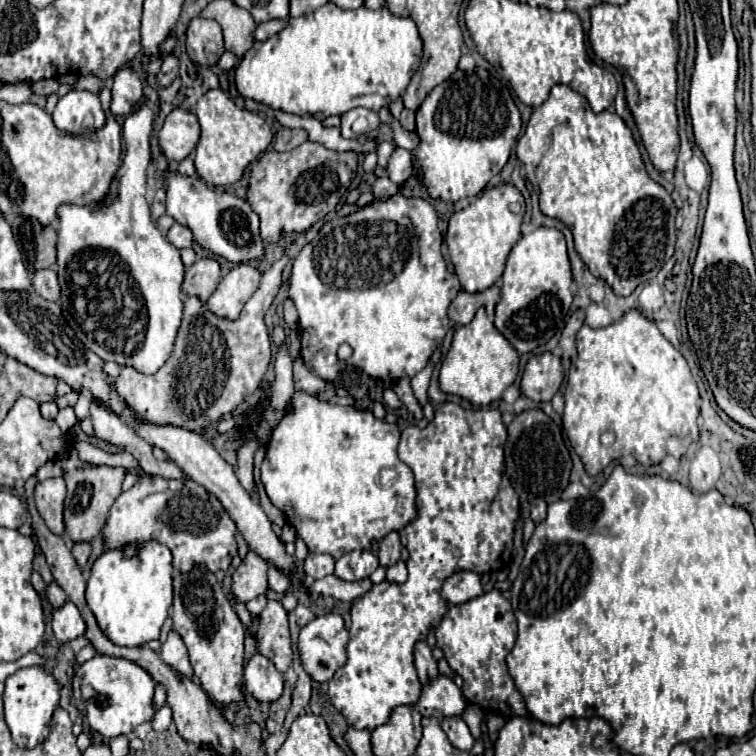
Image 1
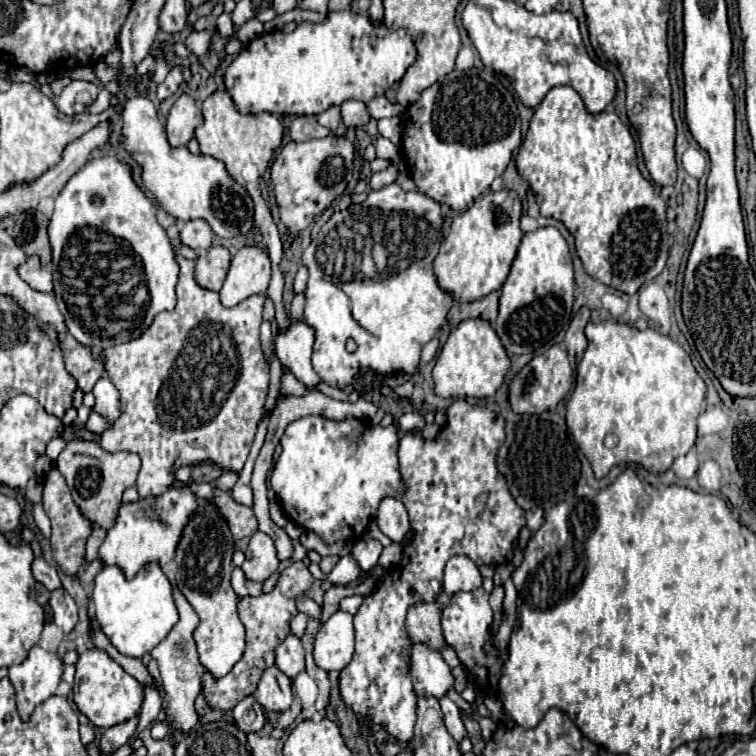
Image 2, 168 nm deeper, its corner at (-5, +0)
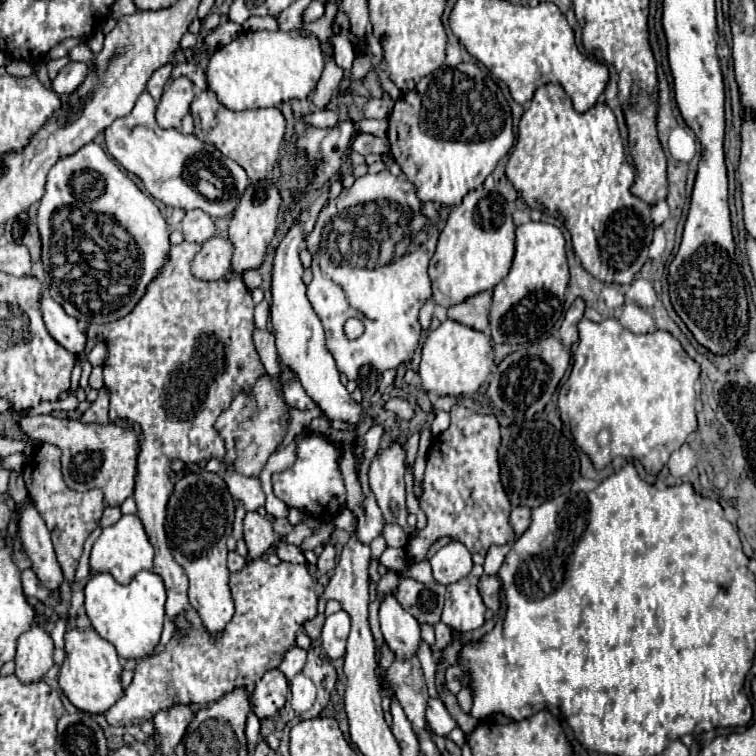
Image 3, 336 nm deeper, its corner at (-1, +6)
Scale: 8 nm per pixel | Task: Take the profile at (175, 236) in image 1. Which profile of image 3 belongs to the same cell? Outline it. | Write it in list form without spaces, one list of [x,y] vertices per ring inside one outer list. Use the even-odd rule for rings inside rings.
[[[189,210],[181,222],[183,226],[183,236],[187,242],[197,242],[203,244],[215,234],[215,226],[209,214],[203,210]]]

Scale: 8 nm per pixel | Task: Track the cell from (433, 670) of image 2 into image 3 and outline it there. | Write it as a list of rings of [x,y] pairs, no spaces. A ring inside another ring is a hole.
[[[393,594],[385,596],[379,608],[381,632],[395,656],[417,656],[421,646],[419,622],[401,608]]]

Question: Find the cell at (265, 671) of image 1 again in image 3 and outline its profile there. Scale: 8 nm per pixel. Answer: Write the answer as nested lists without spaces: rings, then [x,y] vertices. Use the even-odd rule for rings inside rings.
[[[269,670],[251,694],[253,712],[263,720],[275,716],[285,706],[285,696],[289,692],[289,682],[281,670]]]

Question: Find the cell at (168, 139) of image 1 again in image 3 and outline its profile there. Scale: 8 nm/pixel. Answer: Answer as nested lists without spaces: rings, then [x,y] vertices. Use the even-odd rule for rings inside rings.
[[[185,76],[171,80],[165,86],[163,98],[157,106],[157,124],[161,128],[181,128],[183,116],[189,112],[189,104],[193,102],[193,86]]]

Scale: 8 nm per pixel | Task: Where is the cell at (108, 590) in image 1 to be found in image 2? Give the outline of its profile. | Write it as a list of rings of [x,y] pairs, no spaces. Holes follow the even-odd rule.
[[[149,564],[147,568],[137,572],[133,580],[127,580],[117,566],[105,566],[95,578],[91,600],[101,630],[123,656],[141,658],[143,654],[151,652],[177,622],[171,582],[167,580],[159,564]]]

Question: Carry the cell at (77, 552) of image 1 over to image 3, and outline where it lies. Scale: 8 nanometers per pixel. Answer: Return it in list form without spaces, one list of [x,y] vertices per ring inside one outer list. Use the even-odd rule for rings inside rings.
[[[105,508],[99,526],[101,526],[101,528],[107,528],[107,526],[115,524],[119,518],[121,518],[121,510],[119,510],[119,508]]]

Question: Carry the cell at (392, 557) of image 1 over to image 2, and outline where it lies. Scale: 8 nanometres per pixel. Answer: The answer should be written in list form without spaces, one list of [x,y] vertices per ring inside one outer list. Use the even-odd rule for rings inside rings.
[[[383,498],[377,510],[377,524],[383,534],[387,534],[393,542],[401,542],[409,532],[409,516],[407,508],[397,498]]]

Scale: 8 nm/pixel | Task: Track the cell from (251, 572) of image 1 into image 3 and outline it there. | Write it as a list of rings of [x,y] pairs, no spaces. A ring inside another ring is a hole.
[[[247,512],[243,524],[243,538],[247,544],[247,562],[261,558],[277,540],[277,534],[271,528],[271,522],[257,512]]]

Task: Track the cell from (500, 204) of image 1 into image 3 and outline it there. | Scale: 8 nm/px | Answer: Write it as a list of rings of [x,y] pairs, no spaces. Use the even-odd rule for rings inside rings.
[[[471,190],[463,202],[451,210],[437,250],[429,264],[433,300],[441,306],[453,306],[473,294],[493,290],[507,276],[515,252],[515,224],[507,212],[507,202],[497,192]]]

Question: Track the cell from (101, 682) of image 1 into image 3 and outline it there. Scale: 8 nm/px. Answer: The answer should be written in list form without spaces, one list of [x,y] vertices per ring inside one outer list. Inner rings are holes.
[[[69,630],[65,634],[65,654],[67,656],[61,666],[59,686],[73,706],[89,714],[105,714],[113,704],[117,704],[117,700],[121,700],[125,694],[125,686],[121,682],[123,668],[113,644],[101,640],[95,630]]]

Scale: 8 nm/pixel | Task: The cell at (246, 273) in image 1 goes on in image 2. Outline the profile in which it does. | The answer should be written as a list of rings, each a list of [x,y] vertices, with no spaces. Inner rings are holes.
[[[243,246],[231,260],[231,268],[227,274],[227,280],[221,288],[221,302],[223,306],[235,306],[237,302],[253,296],[253,294],[265,294],[271,280],[271,260],[265,248],[261,246]]]

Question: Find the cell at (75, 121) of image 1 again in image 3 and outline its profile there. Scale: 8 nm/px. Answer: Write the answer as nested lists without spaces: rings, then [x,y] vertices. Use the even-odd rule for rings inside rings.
[[[69,62],[53,80],[53,92],[57,94],[73,94],[89,74],[89,66],[83,62]]]

